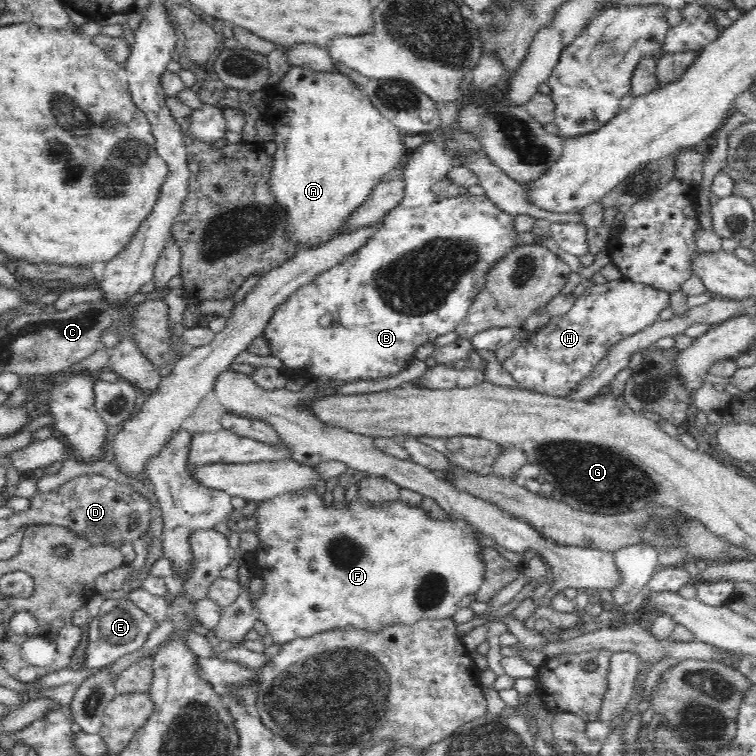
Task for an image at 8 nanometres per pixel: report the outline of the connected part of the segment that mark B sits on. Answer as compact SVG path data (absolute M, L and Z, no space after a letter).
M428 137L426 143L417 148L416 152L411 153L407 158L406 196L404 196L403 202L382 220L382 230L358 254L350 256L346 262L342 262L340 266L332 268L330 272L318 276L312 284L298 290L296 295L290 296L290 299L286 300L282 306L278 306L276 314L270 319L266 330L264 330L264 336L270 341L274 355L286 364L286 368L297 370L300 376L305 376L310 380L313 377L317 377L327 379L328 381L366 380L378 377L389 378L398 374L415 357L416 350L420 346L433 342L438 336L444 336L444 334L455 330L458 324L468 316L474 300L488 288L488 274L494 268L498 268L498 264L504 262L510 252L518 250L520 246L525 246L522 238L520 238L522 234L516 228L515 216L499 208L487 194L482 196L471 194L464 196L442 196L434 192L433 187L438 182L444 180L444 178L447 178L449 171L452 170L446 153L440 151L440 145L435 138Z

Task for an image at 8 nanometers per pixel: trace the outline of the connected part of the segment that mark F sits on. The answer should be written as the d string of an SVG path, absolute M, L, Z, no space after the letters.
M308 483L299 489L286 489L276 493L266 500L256 501L254 506L254 518L256 518L256 534L259 540L258 548L252 552L244 553L242 560L244 565L252 573L253 578L262 580L262 588L258 596L250 592L251 607L258 618L268 627L268 633L272 635L275 643L280 645L288 644L296 639L314 636L318 632L334 630L334 628L344 628L344 626L357 626L366 630L378 630L386 624L392 622L418 622L426 618L448 618L454 616L462 608L469 607L477 601L482 586L487 580L487 548L482 546L482 531L470 521L459 519L458 517L432 518L430 512L419 504L408 504L406 501L384 501L374 503L370 499L346 500L336 502L329 495L322 495L316 490L316 483Z

